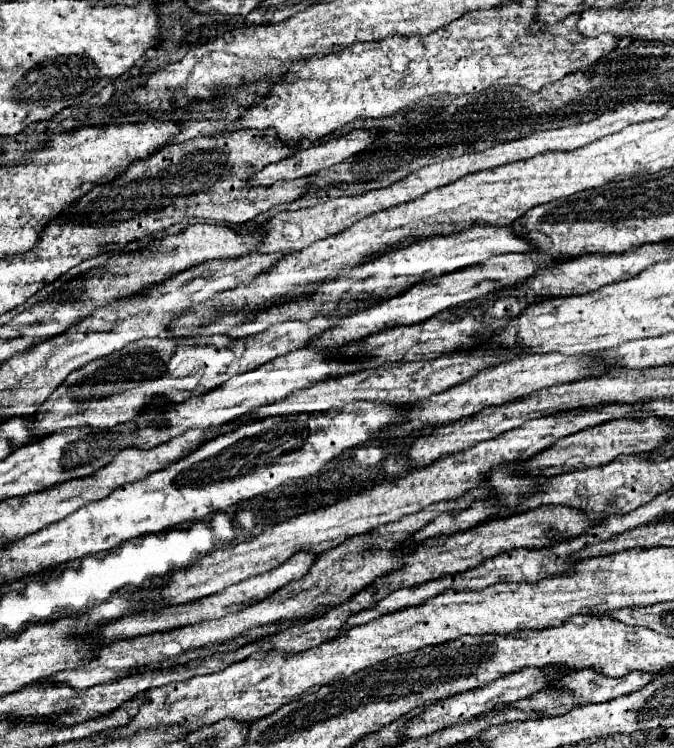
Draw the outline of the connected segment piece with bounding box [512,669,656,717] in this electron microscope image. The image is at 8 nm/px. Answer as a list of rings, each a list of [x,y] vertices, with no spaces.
[[[584,669],[584,671],[576,671],[576,673],[570,673],[570,675],[564,675],[560,681],[554,681],[554,687],[556,689],[546,689],[542,693],[536,693],[532,697],[526,697],[522,701],[516,701],[512,703],[512,707],[518,707],[518,709],[524,709],[524,711],[534,711],[534,713],[542,713],[546,717],[552,717],[552,715],[562,715],[562,713],[568,713],[570,709],[574,707],[582,707],[582,705],[588,705],[588,703],[604,703],[604,701],[610,701],[614,697],[620,697],[620,695],[628,695],[628,693],[634,693],[638,689],[642,689],[644,685],[648,685],[656,675],[652,673],[642,673],[642,671],[632,671],[628,673],[626,677],[618,677],[618,679],[612,679],[612,677],[604,677],[592,669]]]

